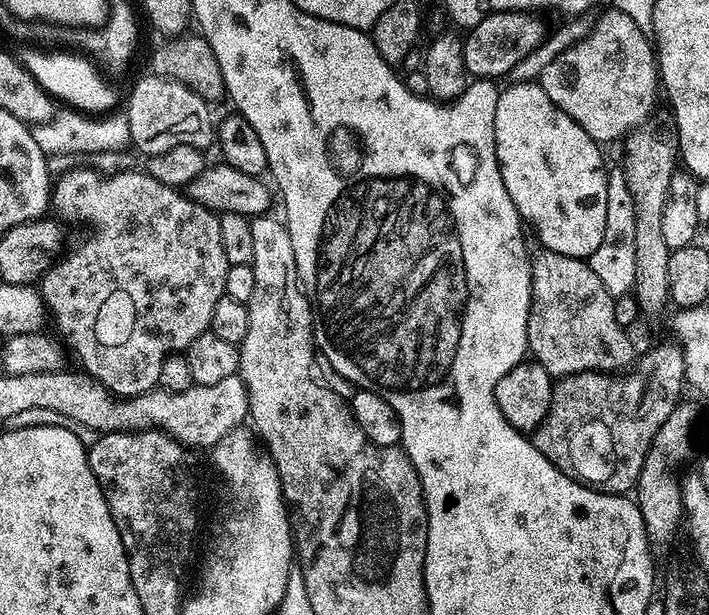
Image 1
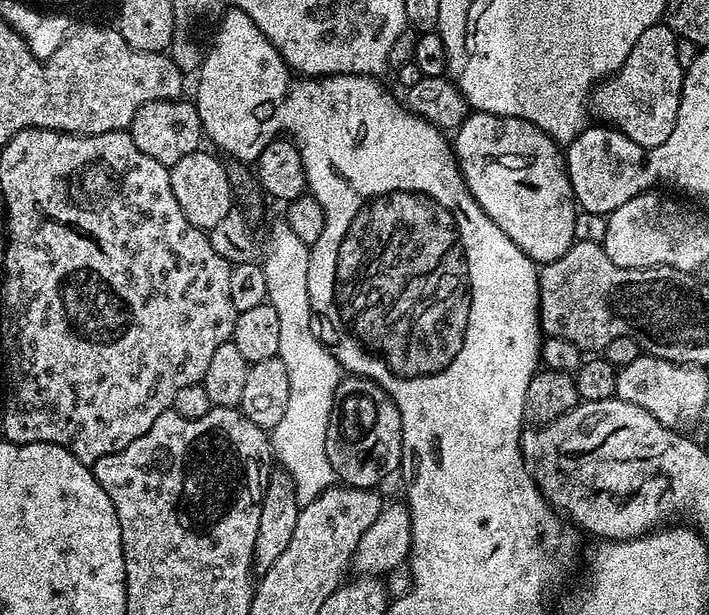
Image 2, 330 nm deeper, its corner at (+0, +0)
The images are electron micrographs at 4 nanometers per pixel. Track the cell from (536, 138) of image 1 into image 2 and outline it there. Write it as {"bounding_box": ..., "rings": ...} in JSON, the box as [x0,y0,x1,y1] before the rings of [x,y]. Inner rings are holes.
{"bounding_box":[454,111,578,266],"rings":[[[473,111],[464,119],[464,125],[455,129],[454,136],[454,155],[457,164],[460,165],[460,172],[464,176],[464,184],[470,190],[470,194],[478,202],[478,206],[482,206],[482,210],[495,222],[504,233],[506,233],[526,253],[531,260],[537,265],[543,266],[551,263],[552,260],[558,260],[566,254],[567,250],[576,240],[574,234],[574,222],[578,211],[577,205],[574,203],[572,195],[572,183],[568,177],[568,166],[566,163],[565,153],[562,151],[561,145],[553,140],[551,136],[538,127],[537,124],[531,124],[529,120],[519,120],[513,116],[495,116],[494,114]]]}

